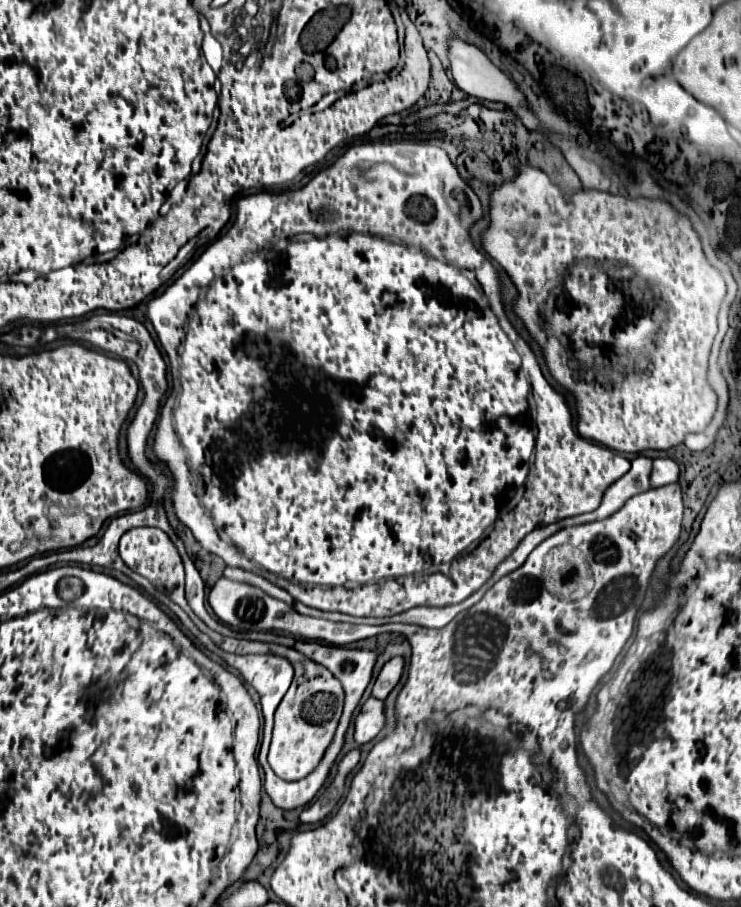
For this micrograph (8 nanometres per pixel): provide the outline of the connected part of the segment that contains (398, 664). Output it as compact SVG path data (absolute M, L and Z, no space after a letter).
M393 657L391 661L387 661L383 665L383 669L381 669L381 673L373 685L373 697L385 699L391 693L391 689L399 683L399 679L403 675L403 665L405 665L403 657Z

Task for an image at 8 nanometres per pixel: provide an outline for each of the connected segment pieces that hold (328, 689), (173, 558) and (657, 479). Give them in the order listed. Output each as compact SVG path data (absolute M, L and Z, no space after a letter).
M253 643L253 653L277 653L287 657L295 667L293 685L281 699L277 711L275 711L275 727L273 727L273 739L269 749L269 765L275 771L277 777L285 781L299 781L307 777L323 759L329 743L333 741L341 709L343 709L343 687L341 683L331 675L329 669L323 665L307 659L303 653L273 645L273 643Z
M135 527L129 529L119 543L119 553L121 559L125 561L127 567L131 567L133 571L137 571L139 575L147 577L155 587L169 591L169 597L183 607L189 613L189 605L185 601L185 571L183 571L183 561L179 557L177 547L173 545L173 541L167 537L165 531L157 529L157 527Z
M655 459L651 473L651 487L663 487L679 479L679 465L673 459Z

